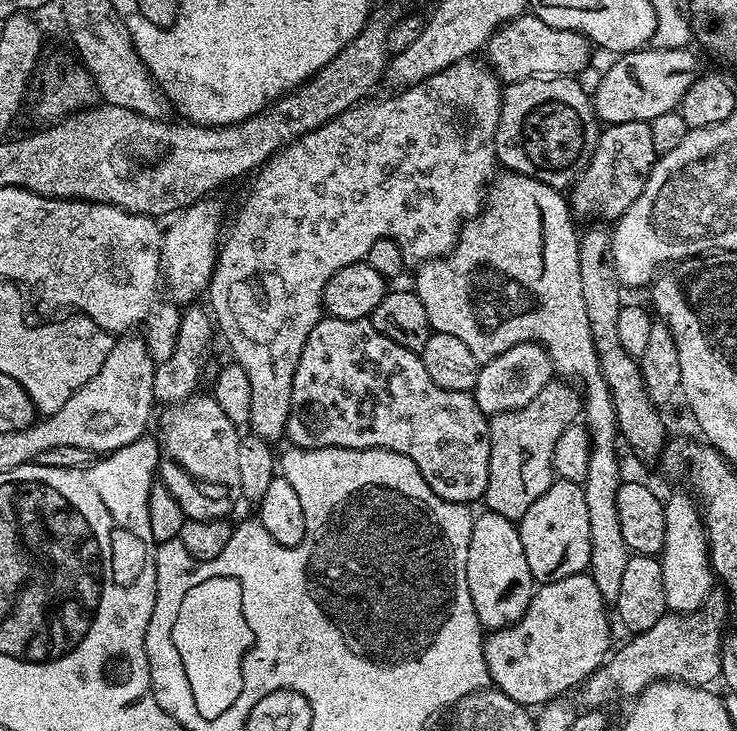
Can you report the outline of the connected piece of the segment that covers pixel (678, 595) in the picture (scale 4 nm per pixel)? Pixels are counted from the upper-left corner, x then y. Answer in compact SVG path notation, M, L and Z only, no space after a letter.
M672 492L664 500L666 542L658 559L662 566L662 586L666 590L666 609L669 613L698 611L714 588L712 559L708 556L708 530L704 526L702 509L685 492Z

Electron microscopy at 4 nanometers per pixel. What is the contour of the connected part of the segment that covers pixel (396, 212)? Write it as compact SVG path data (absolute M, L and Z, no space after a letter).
M469 58L466 60L459 60L454 62L454 66L446 66L446 70L442 70L433 76L427 76L422 82L411 84L408 88L401 88L395 94L388 94L392 96L384 96L381 100L372 100L373 98L365 99L363 102L356 105L355 108L346 110L342 114L338 114L338 118L334 118L330 122L326 122L318 130L307 132L302 138L298 138L292 144L287 144L283 150L276 152L269 157L262 167L251 177L252 189L248 192L248 197L240 204L240 209L236 212L236 217L232 220L232 225L227 225L226 235L223 237L222 243L219 245L216 253L216 269L212 271L212 281L208 284L208 291L206 293L207 303L210 305L211 315L214 317L214 324L217 329L224 331L224 340L228 343L228 348L232 351L231 359L242 366L242 370L246 370L246 375L250 378L250 418L248 424L251 431L255 435L261 436L263 440L269 442L276 442L279 436L285 435L288 427L288 415L290 414L290 394L294 390L294 370L298 370L298 358L302 358L302 346L306 346L306 338L310 338L310 330L314 330L314 326L322 318L322 309L324 306L324 287L326 282L330 282L330 278L338 270L342 270L342 266L350 266L351 264L361 263L367 257L370 246L374 246L376 240L392 240L402 250L404 255L404 263L408 266L419 266L425 264L427 260L437 260L440 256L446 256L451 252L456 240L460 237L460 229L464 227L464 221L472 219L473 216L478 215L481 208L486 204L486 189L489 187L490 181L493 179L494 173L498 168L498 161L496 158L496 131L498 130L498 118L500 117L500 97L502 95L502 81L491 67L483 59Z

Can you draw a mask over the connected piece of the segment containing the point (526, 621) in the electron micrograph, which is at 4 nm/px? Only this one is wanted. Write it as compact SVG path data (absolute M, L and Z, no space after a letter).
M579 572L570 578L558 578L556 582L539 585L523 618L516 620L509 628L495 629L485 639L484 657L491 683L502 694L525 706L539 706L555 696L569 693L575 684L576 687L583 685L604 663L613 647L608 612L610 616L609 605L602 598L602 590L598 590L591 574Z

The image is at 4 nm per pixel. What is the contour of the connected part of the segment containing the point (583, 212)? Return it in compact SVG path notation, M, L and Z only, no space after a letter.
M647 120L607 125L601 131L586 170L570 189L573 217L581 221L588 220L584 222L595 221L592 220L595 216L605 216L609 222L619 220L623 212L630 210L634 198L642 194L646 178L650 178L650 170L655 166L657 159Z

